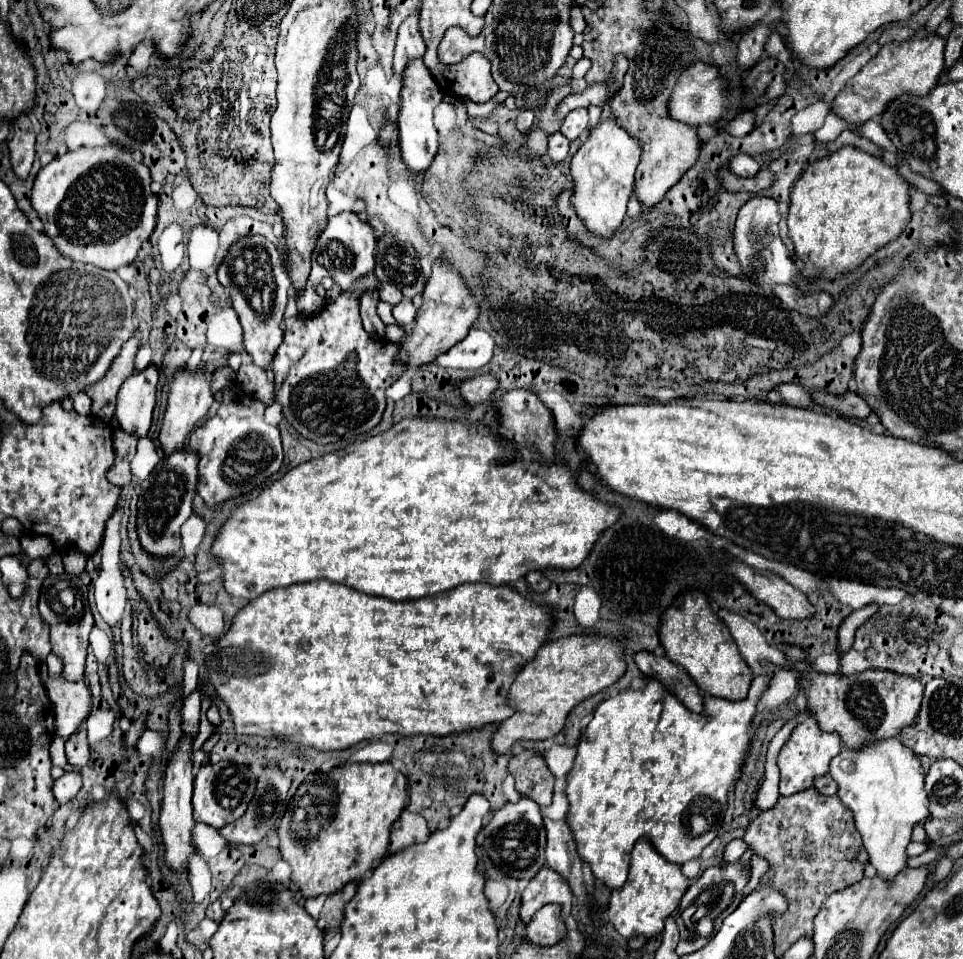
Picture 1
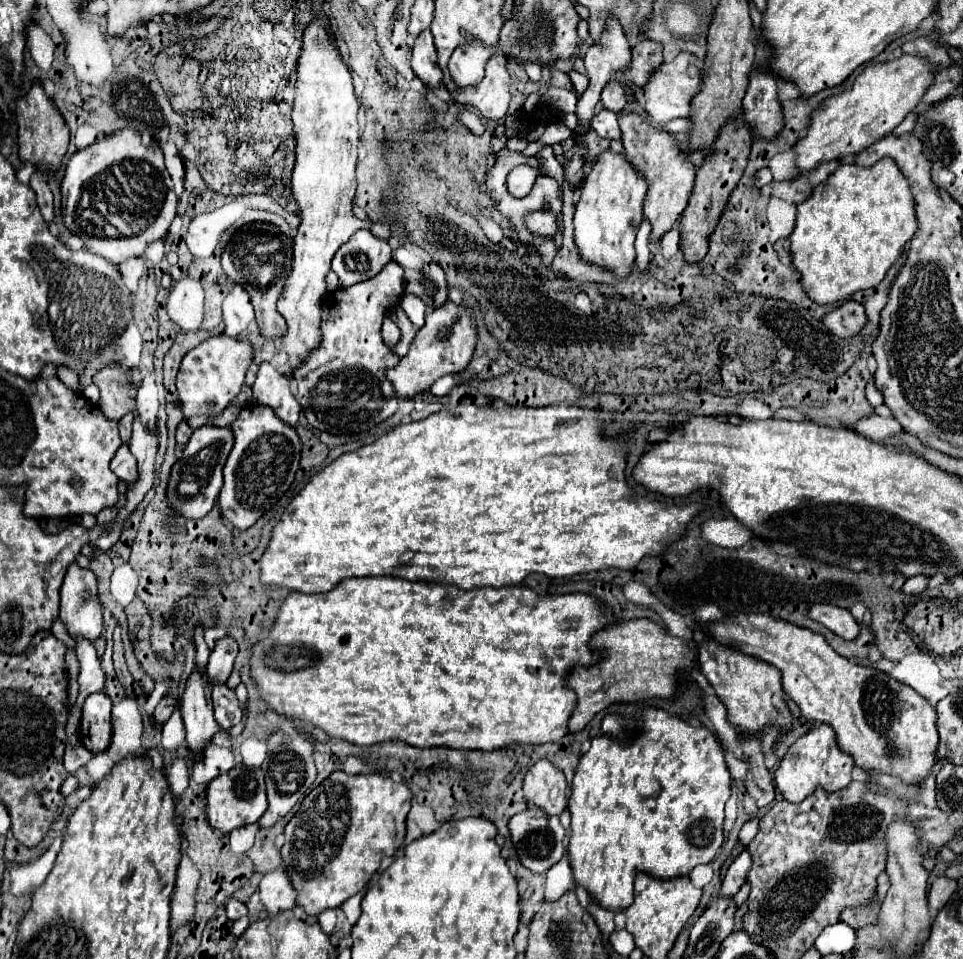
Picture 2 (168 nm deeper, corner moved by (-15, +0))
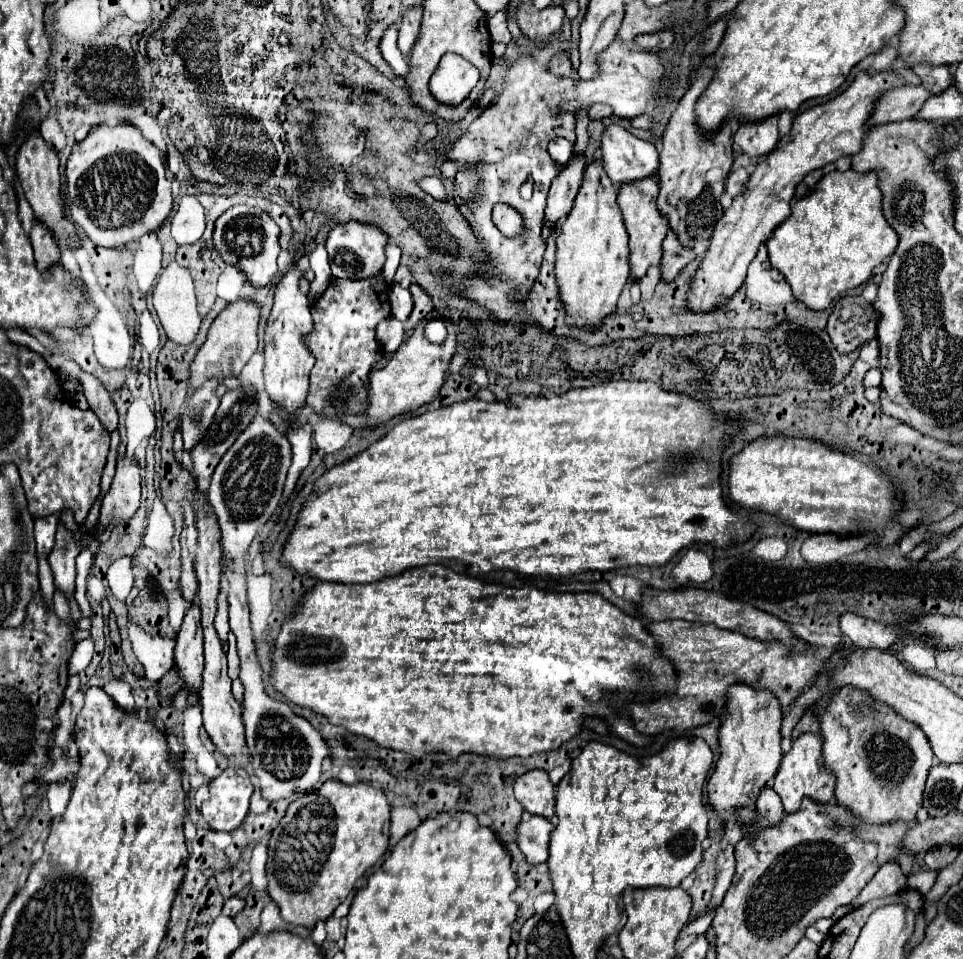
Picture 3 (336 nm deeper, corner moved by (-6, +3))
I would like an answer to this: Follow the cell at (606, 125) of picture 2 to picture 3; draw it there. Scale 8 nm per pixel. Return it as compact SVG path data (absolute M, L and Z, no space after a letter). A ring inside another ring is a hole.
M610 126L602 138L604 172L614 184L658 178L660 154L652 142L632 136L622 126Z

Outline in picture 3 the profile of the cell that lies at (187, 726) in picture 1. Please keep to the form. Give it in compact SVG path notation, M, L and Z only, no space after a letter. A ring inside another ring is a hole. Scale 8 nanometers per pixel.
M222 592L218 594L218 614L216 614L214 626L218 630L220 640L226 640L226 636L230 632L230 626L228 626L228 600L226 600L226 596Z

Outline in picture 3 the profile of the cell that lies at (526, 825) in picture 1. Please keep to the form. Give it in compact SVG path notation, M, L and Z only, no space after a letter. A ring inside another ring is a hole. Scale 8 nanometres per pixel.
M532 816L518 826L518 846L526 856L528 864L540 864L548 860L550 832L554 824L542 816Z

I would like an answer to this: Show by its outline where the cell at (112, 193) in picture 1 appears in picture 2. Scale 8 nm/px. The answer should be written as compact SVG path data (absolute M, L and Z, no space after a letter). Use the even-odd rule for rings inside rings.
M121 129L77 151L69 159L63 181L61 181L63 223L73 235L81 237L81 241L91 253L97 253L111 263L123 263L125 259L141 257L153 241L163 239L167 235L169 225L173 223L177 215L177 195L173 193L171 187L173 187L173 181L165 169L161 149L145 147L137 131Z

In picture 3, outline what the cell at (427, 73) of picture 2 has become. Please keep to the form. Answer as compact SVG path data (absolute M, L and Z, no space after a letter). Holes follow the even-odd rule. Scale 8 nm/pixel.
M422 6L418 8L406 8L402 20L400 20L400 32L398 32L398 48L408 58L410 48L414 46L414 38L420 32L420 20L422 20Z

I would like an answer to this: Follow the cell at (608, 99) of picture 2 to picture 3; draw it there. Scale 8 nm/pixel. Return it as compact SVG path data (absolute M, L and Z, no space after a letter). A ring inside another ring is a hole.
M594 104L588 110L588 118L590 120L604 120L604 118L610 118L610 116L612 116L612 108L604 106L604 104Z

